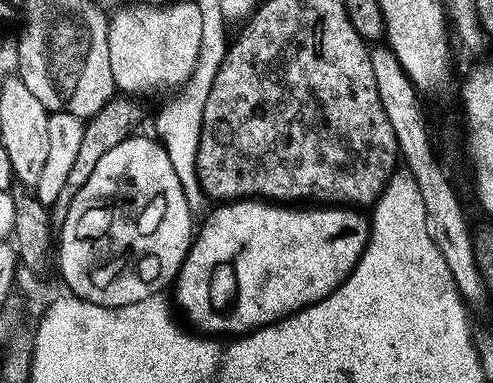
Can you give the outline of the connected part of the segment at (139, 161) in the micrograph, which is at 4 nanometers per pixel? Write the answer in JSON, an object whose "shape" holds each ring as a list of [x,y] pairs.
{"shape":[[[134,134],[99,158],[91,178],[87,178],[83,190],[75,194],[67,218],[60,221],[61,276],[69,283],[68,291],[87,302],[108,308],[134,304],[148,296],[158,295],[165,290],[161,288],[174,283],[185,255],[189,253],[194,232],[195,213],[189,209],[187,194],[183,194],[179,174],[175,174],[167,150],[156,138],[148,140]]]}

